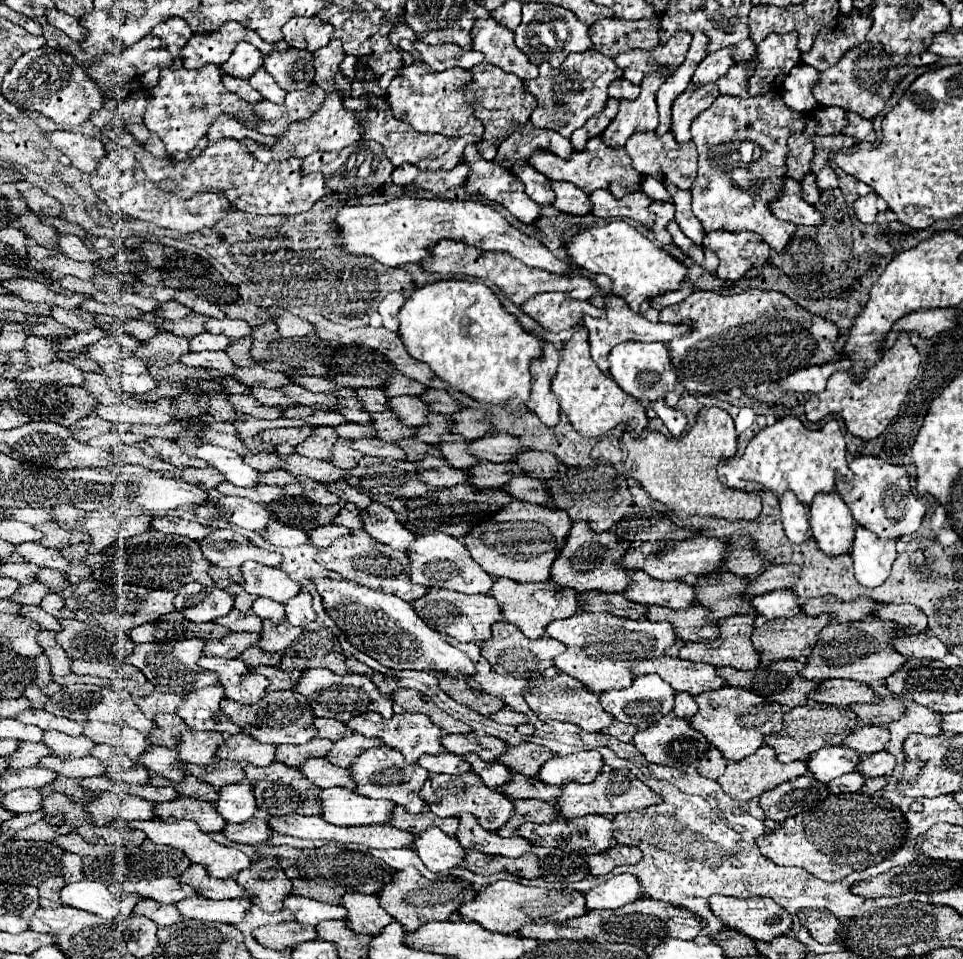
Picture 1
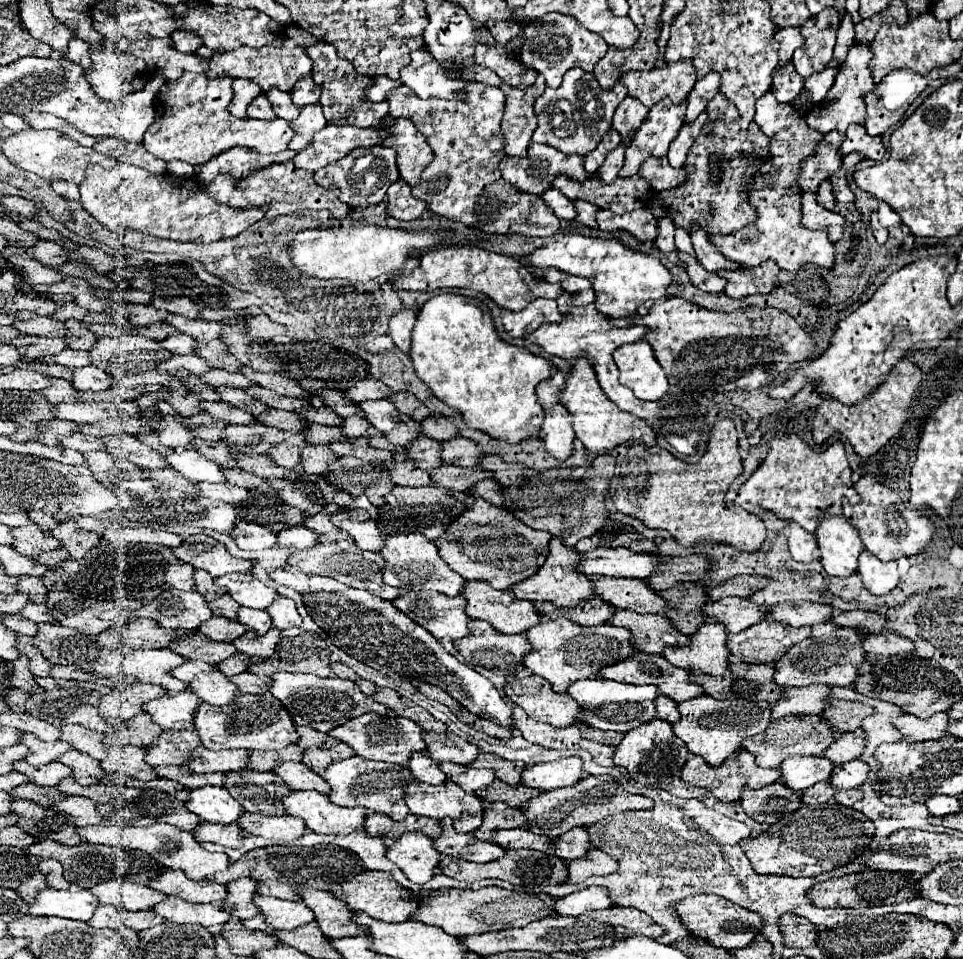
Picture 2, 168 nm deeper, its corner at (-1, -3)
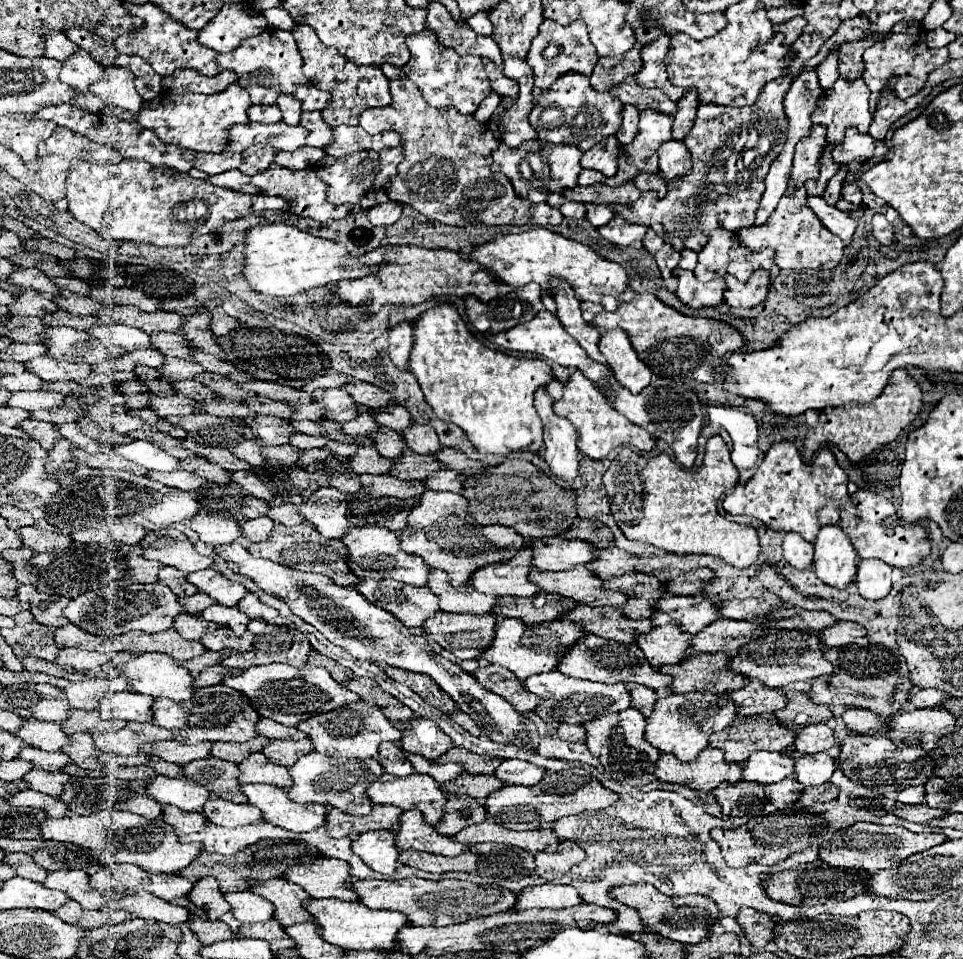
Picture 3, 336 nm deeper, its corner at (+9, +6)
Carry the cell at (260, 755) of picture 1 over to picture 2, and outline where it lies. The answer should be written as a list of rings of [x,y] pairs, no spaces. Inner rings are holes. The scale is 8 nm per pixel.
[[[197,747],[193,757],[189,757],[189,769],[197,773],[227,773],[239,771],[247,767],[247,751],[245,749],[225,749],[225,751],[209,751],[205,747]]]

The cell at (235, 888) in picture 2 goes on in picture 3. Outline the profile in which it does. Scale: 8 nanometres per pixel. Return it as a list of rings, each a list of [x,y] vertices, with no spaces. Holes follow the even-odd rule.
[[[207,876],[207,878],[197,880],[197,884],[195,884],[195,888],[191,890],[189,896],[191,896],[191,902],[197,908],[205,910],[211,920],[219,920],[225,912],[231,910],[229,902],[225,900],[225,896],[219,890],[217,880],[213,876]]]

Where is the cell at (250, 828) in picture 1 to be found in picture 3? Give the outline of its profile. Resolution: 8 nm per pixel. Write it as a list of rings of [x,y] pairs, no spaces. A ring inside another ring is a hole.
[[[163,806],[163,820],[179,832],[179,836],[191,834],[191,832],[201,832],[207,826],[207,818],[203,814],[195,812],[183,812],[175,806]]]

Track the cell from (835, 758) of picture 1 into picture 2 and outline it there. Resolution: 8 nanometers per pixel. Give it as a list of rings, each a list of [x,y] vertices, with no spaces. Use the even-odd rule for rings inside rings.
[[[787,757],[781,761],[781,783],[793,791],[803,791],[819,781],[827,781],[831,777],[833,763],[825,757]]]

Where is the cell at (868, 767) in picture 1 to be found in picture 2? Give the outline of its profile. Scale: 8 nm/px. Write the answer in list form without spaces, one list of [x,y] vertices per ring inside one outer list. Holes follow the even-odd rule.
[[[859,759],[849,761],[845,765],[835,765],[833,773],[829,777],[829,783],[835,789],[855,789],[859,787],[873,771]]]

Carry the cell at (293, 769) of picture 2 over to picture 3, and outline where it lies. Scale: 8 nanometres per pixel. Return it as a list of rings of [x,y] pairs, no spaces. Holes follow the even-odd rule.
[[[253,752],[247,760],[243,760],[239,764],[239,770],[241,770],[239,780],[243,784],[245,782],[263,782],[263,784],[275,784],[275,786],[283,786],[283,788],[289,788],[293,784],[289,770],[281,764],[267,760],[263,752]]]

